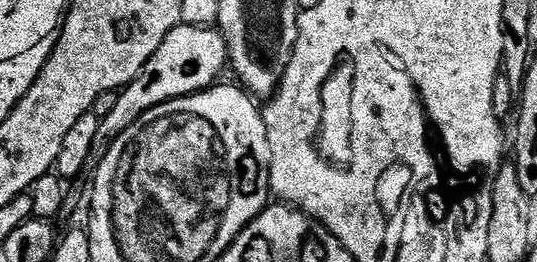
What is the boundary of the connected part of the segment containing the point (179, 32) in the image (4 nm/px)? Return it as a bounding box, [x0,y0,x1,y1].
[63,23,228,229]

